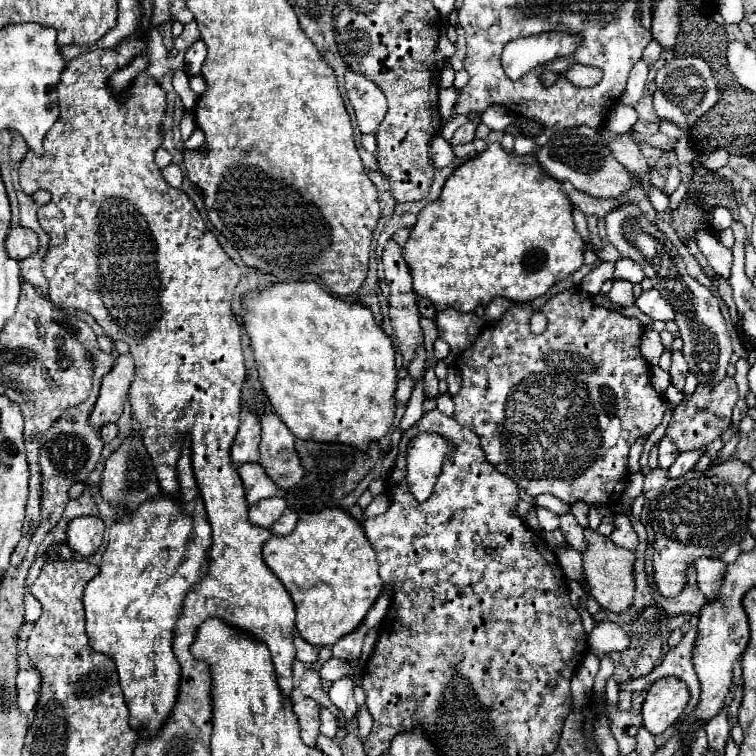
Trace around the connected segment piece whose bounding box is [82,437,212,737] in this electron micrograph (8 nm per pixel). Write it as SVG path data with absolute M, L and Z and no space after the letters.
M184 439L182 455L178 459L178 483L180 493L166 495L160 493L154 499L144 501L140 507L126 511L108 531L108 545L102 555L100 573L86 585L84 589L84 611L86 611L86 635L96 651L112 655L118 675L120 687L130 709L130 725L134 729L142 729L144 737L154 735L168 713L172 711L178 699L180 685L180 665L172 653L172 637L174 625L182 611L182 603L186 593L194 583L198 583L206 575L206 557L208 547L212 543L210 523L206 519L202 495L196 487L196 479L190 463L190 439Z

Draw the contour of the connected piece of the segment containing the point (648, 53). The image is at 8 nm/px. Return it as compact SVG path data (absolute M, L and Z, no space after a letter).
M652 38L652 41L643 51L642 59L651 65L659 59L661 52L662 48L660 47L659 43L654 38Z

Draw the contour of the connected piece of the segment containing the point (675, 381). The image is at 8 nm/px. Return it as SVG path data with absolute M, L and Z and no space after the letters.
M674 351L674 353L672 353L670 375L672 375L672 385L674 385L678 391L682 391L682 389L684 389L686 375L688 375L688 363L684 361L684 357L682 357L680 351Z

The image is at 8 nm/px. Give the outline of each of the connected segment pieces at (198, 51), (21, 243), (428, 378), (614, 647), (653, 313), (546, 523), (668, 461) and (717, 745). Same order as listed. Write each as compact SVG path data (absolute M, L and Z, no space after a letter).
M196 41L188 51L186 51L186 75L194 77L200 75L200 67L206 59L206 47L202 41Z
M12 227L6 239L6 249L12 259L28 259L38 251L38 235L26 227Z
M430 365L426 369L426 375L424 375L424 395L426 399L436 399L440 393L438 393L438 379L434 375L434 365Z
M610 621L596 623L588 641L590 641L590 651L596 657L604 657L610 651L626 651L630 647L628 633L620 625Z
M650 289L650 291L644 291L638 299L636 299L636 305L640 307L642 313L646 313L648 317L656 319L656 321L674 321L676 317L676 311L672 305L668 305L662 295L656 291L656 289Z
M538 507L536 509L536 513L538 513L538 521L540 521L540 527L544 529L544 531L554 531L554 529L558 529L558 515L556 513L552 513L552 511L548 511L548 509L542 509L542 507Z
M664 437L662 441L660 441L660 445L658 445L658 467L660 469L670 469L670 465L674 463L674 459L676 459L676 455L678 455L680 451L676 451L676 447L674 447L674 443L668 439L668 437Z
M724 709L706 723L706 733L708 733L708 745L710 745L714 751L724 753L724 749L726 749L726 737L728 737L728 733L730 733L728 715L726 715Z

